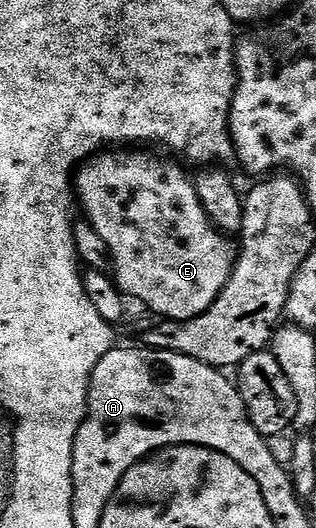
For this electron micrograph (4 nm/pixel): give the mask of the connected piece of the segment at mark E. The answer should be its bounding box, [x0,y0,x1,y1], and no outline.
[73,149,237,320]

